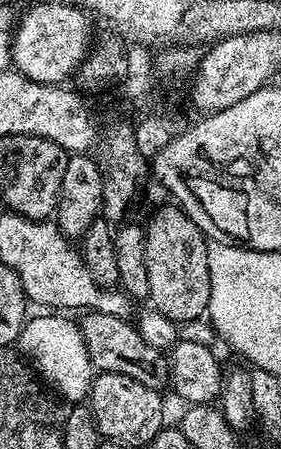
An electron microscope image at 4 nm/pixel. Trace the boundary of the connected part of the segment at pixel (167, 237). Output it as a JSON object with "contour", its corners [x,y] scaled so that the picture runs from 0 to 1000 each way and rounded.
{"contour":[[[630,457],[577,459],[534,486],[534,497],[516,497],[520,514],[520,550],[512,552],[512,588],[527,588],[527,641],[534,644],[530,679],[552,690],[566,690],[584,704],[598,704],[598,713],[612,713],[623,722],[651,722],[648,717],[690,717],[705,706],[730,702],[747,688],[747,608],[740,606],[740,546],[737,523],[719,510],[676,488],[658,472]]]}

